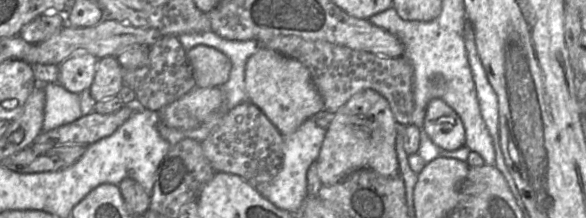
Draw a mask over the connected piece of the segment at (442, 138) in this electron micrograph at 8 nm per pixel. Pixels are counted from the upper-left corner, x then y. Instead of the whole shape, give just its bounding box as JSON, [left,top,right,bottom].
[423,99,466,151]

